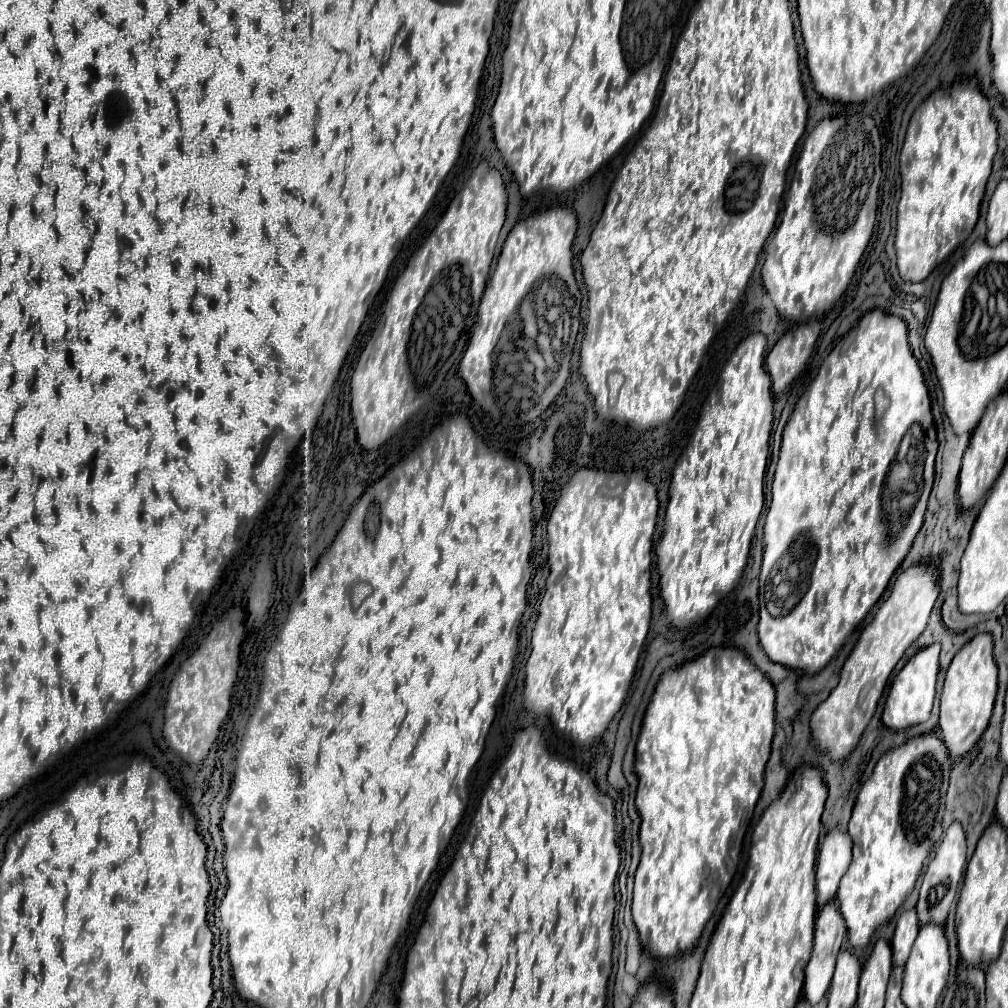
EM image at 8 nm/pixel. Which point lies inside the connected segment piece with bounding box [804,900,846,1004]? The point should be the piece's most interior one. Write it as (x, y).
(830, 929)

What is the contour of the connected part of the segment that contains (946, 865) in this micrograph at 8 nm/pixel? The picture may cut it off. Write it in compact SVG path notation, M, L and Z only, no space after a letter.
M954 822L944 832L940 844L934 848L932 858L926 866L926 874L922 878L922 888L920 888L920 898L918 898L918 904L916 904L920 924L930 924L930 922L944 924L944 920L948 916L948 910L950 910L950 904L956 896L958 882L964 876L964 870L966 870L966 838L964 838L962 826L958 822Z

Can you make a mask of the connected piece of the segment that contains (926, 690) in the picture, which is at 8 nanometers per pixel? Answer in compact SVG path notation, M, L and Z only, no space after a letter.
M930 644L922 650L918 650L906 664L904 668L896 674L892 680L892 686L888 690L888 698L884 704L882 712L882 722L892 728L892 730L904 730L908 726L920 724L928 720L932 702L934 702L934 692L936 692L936 674L938 674L938 654L940 654L940 644Z

